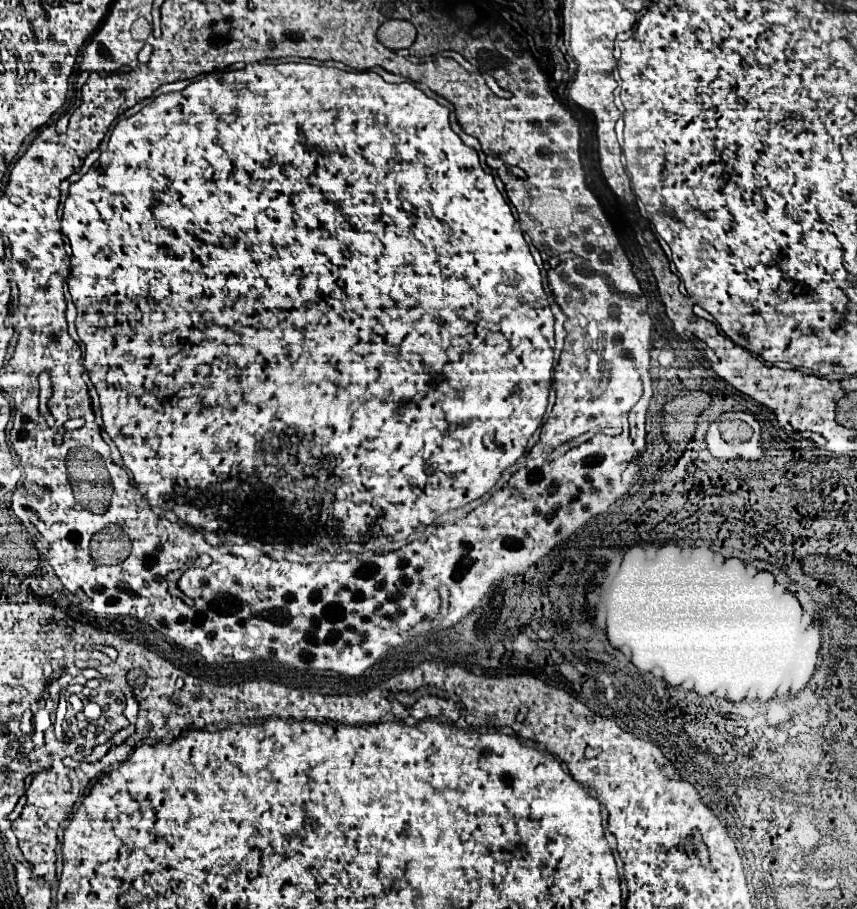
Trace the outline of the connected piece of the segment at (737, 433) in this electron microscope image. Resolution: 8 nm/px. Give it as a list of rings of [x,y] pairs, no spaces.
[[[726,412],[714,420],[708,428],[706,444],[712,456],[722,460],[760,460],[764,456],[760,422],[748,412]]]

